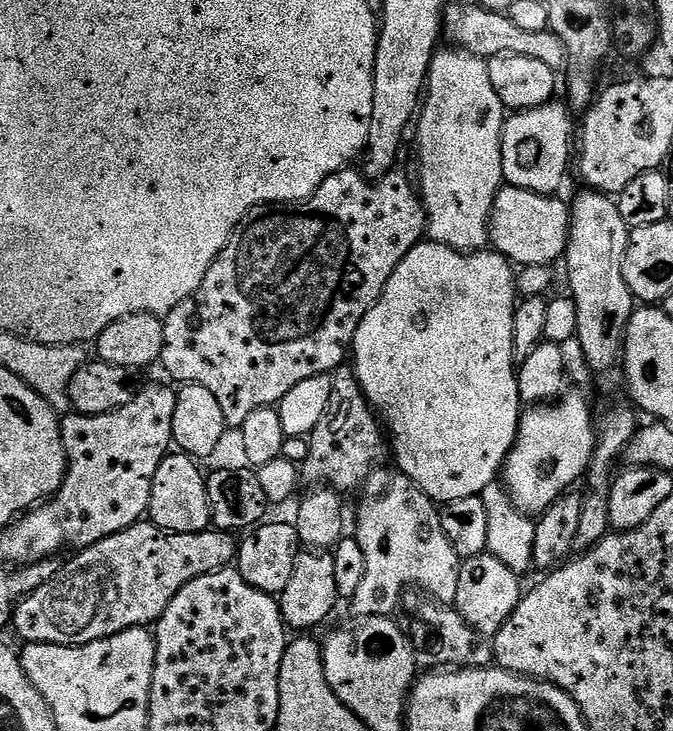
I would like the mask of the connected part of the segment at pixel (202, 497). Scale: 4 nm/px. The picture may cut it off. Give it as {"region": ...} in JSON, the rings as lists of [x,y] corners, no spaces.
{"region":[[[176,450],[165,456],[158,466],[158,474],[154,474],[147,515],[151,523],[164,532],[190,534],[209,531],[212,524],[212,504],[208,500],[205,473],[200,473],[196,464],[199,463],[193,457]]]}

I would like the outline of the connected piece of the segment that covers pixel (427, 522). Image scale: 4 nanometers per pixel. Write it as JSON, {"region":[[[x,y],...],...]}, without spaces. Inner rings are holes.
{"region":[[[375,471],[366,482],[364,501],[361,502],[360,513],[356,516],[354,539],[362,546],[362,554],[366,554],[366,574],[362,577],[362,586],[358,586],[358,594],[354,594],[350,601],[353,614],[356,618],[391,617],[392,611],[401,607],[402,597],[413,586],[418,586],[421,593],[435,598],[439,603],[451,605],[458,594],[458,574],[462,558],[454,550],[450,538],[446,538],[446,530],[442,530],[440,508],[435,500],[430,499],[407,476],[395,471],[380,471]]]}

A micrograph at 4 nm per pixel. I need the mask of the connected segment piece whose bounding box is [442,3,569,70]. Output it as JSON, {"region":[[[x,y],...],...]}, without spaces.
{"region":[[[449,3],[444,10],[443,35],[448,36],[453,45],[459,46],[463,51],[491,58],[494,56],[525,56],[526,58],[538,58],[546,62],[553,70],[560,70],[565,67],[569,59],[567,48],[564,47],[557,36],[550,30],[521,30],[520,27],[510,22],[507,14],[502,12],[492,12],[489,8],[468,4],[463,8],[460,4]]]}

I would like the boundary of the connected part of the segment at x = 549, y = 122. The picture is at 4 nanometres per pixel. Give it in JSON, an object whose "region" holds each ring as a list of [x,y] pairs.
{"region":[[[553,98],[537,108],[516,110],[505,119],[502,134],[502,170],[505,181],[511,187],[525,188],[552,196],[564,184],[568,176],[568,163],[574,160],[574,136],[572,140],[573,113],[567,103]]]}

